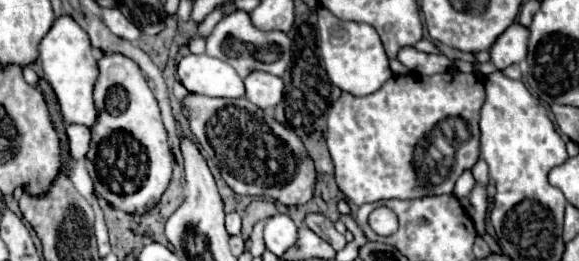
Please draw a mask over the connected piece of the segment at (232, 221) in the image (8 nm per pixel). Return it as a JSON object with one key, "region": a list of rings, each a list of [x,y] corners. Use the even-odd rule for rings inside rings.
{"region":[[[237,212],[227,214],[225,226],[227,226],[227,232],[229,232],[229,234],[241,234],[241,216],[239,216]]]}

